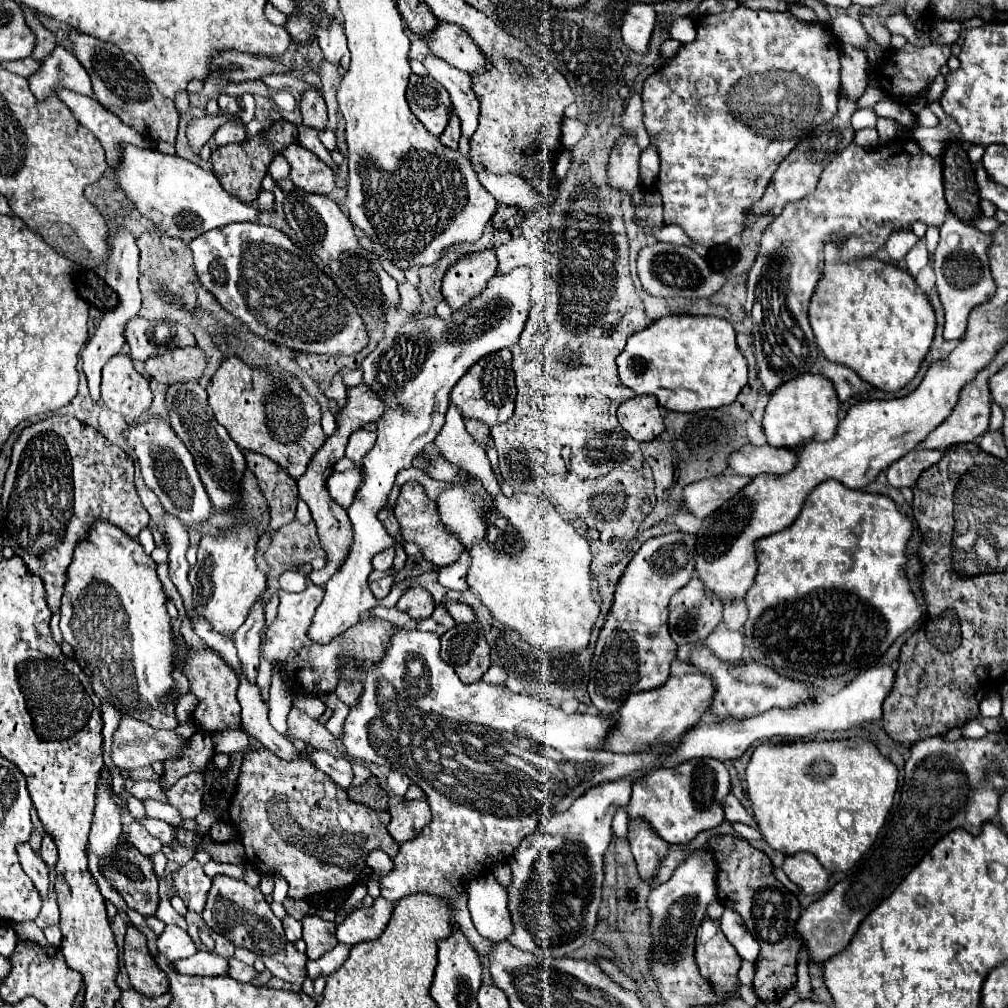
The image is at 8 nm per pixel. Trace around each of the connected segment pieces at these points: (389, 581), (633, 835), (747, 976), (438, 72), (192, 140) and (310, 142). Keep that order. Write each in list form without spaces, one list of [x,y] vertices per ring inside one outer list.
[[[383,575],[381,579],[369,583],[369,589],[371,589],[371,593],[373,593],[377,599],[383,599],[385,595],[389,595],[393,583],[395,583],[395,575]]]
[[[641,817],[629,821],[627,839],[631,843],[631,851],[633,851],[639,875],[647,883],[651,883],[657,865],[661,863],[661,859],[665,857],[665,851],[669,849],[669,843],[665,843],[657,833],[653,833],[653,827]]]
[[[743,961],[741,971],[739,971],[739,981],[741,981],[741,985],[751,987],[751,985],[753,985],[753,975],[755,975],[755,965],[749,963],[749,961]]]
[[[429,53],[425,59],[425,69],[427,73],[439,81],[451,95],[451,103],[455,107],[455,113],[461,119],[461,135],[471,139],[475,129],[477,129],[477,117],[479,117],[479,103],[471,93],[471,79],[469,73],[459,71],[445,63],[443,59],[435,57]]]
[[[219,111],[219,115],[211,117],[211,115],[205,115],[201,119],[191,119],[189,125],[187,125],[187,139],[189,139],[189,145],[195,153],[201,151],[201,147],[213,137],[213,133],[231,119],[231,115]]]
[[[301,125],[299,127],[299,143],[303,145],[303,147],[307,147],[309,151],[313,151],[315,155],[319,155],[321,159],[323,159],[323,163],[325,165],[329,165],[329,169],[333,171],[333,175],[337,177],[337,173],[339,173],[339,167],[333,163],[333,159],[331,159],[331,155],[329,155],[329,151],[321,145],[321,141],[317,139],[317,129],[313,129],[313,127],[307,127],[307,125]]]

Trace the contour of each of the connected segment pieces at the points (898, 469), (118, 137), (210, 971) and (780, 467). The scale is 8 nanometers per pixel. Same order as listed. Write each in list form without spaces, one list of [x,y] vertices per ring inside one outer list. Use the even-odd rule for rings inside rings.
[[[917,447],[911,453],[907,453],[905,457],[901,457],[899,461],[895,461],[889,469],[887,469],[887,481],[901,489],[901,487],[913,487],[913,483],[917,481],[917,477],[929,469],[931,465],[939,463],[943,455],[943,449],[925,449],[925,447]]]
[[[59,89],[58,97],[70,108],[77,121],[99,139],[99,143],[105,149],[105,155],[109,157],[111,167],[119,159],[117,143],[123,141],[139,147],[149,147],[143,135],[139,135],[133,127],[127,127],[117,115],[101,107],[97,99],[85,97],[68,89]]]
[[[197,951],[193,957],[175,961],[173,965],[179,973],[185,975],[227,975],[229,973],[229,959],[213,951]]]
[[[743,445],[735,449],[727,457],[727,465],[737,475],[759,475],[759,473],[775,473],[783,475],[789,473],[797,463],[795,451],[789,451],[785,447],[771,447],[771,445]]]

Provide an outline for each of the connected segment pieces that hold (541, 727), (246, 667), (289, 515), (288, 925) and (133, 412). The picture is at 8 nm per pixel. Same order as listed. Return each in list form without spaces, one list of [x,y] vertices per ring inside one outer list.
[[[395,629],[389,645],[385,647],[385,655],[365,673],[363,693],[343,723],[343,737],[337,739],[337,747],[341,745],[347,759],[387,765],[393,771],[405,773],[423,789],[433,813],[431,823],[421,829],[417,839],[413,837],[411,841],[401,843],[399,853],[393,857],[393,869],[381,879],[381,897],[399,901],[405,895],[425,891],[451,899],[455,923],[459,923],[475,953],[485,959],[493,951],[495,943],[477,935],[465,907],[465,893],[455,891],[447,883],[447,877],[467,881],[489,871],[499,861],[509,861],[521,839],[535,831],[543,815],[569,809],[571,801],[593,785],[621,779],[657,765],[667,747],[641,755],[609,755],[607,751],[597,751],[597,743],[601,743],[613,719],[599,717],[595,713],[567,715],[545,701],[513,693],[505,685],[489,685],[485,681],[465,685],[457,677],[455,669],[441,659],[439,639],[439,633]]]
[[[261,599],[255,603],[253,611],[249,613],[247,621],[235,631],[233,643],[237,649],[237,657],[241,661],[241,671],[249,679],[249,683],[257,681],[257,667],[259,667],[259,635],[265,623]]]
[[[243,451],[247,467],[255,473],[255,477],[261,481],[261,491],[265,493],[265,499],[271,507],[271,521],[267,527],[267,533],[275,533],[279,527],[287,525],[295,517],[297,507],[297,483],[287,475],[283,467],[273,463],[269,457],[253,451]]]
[[[285,917],[283,919],[283,929],[285,929],[285,937],[291,941],[291,943],[295,943],[297,939],[301,939],[301,921],[297,921],[297,919],[293,919],[293,917]]]
[[[119,353],[103,367],[101,401],[121,413],[127,423],[133,423],[151,407],[153,393],[149,381],[133,369],[127,355]]]

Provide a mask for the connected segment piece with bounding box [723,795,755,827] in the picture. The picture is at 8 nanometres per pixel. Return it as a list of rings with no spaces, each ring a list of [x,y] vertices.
[[[727,795],[725,803],[723,803],[723,809],[725,809],[727,821],[731,821],[731,823],[745,823],[749,827],[755,827],[755,819],[749,815],[749,811],[741,805],[741,801],[735,795]]]

